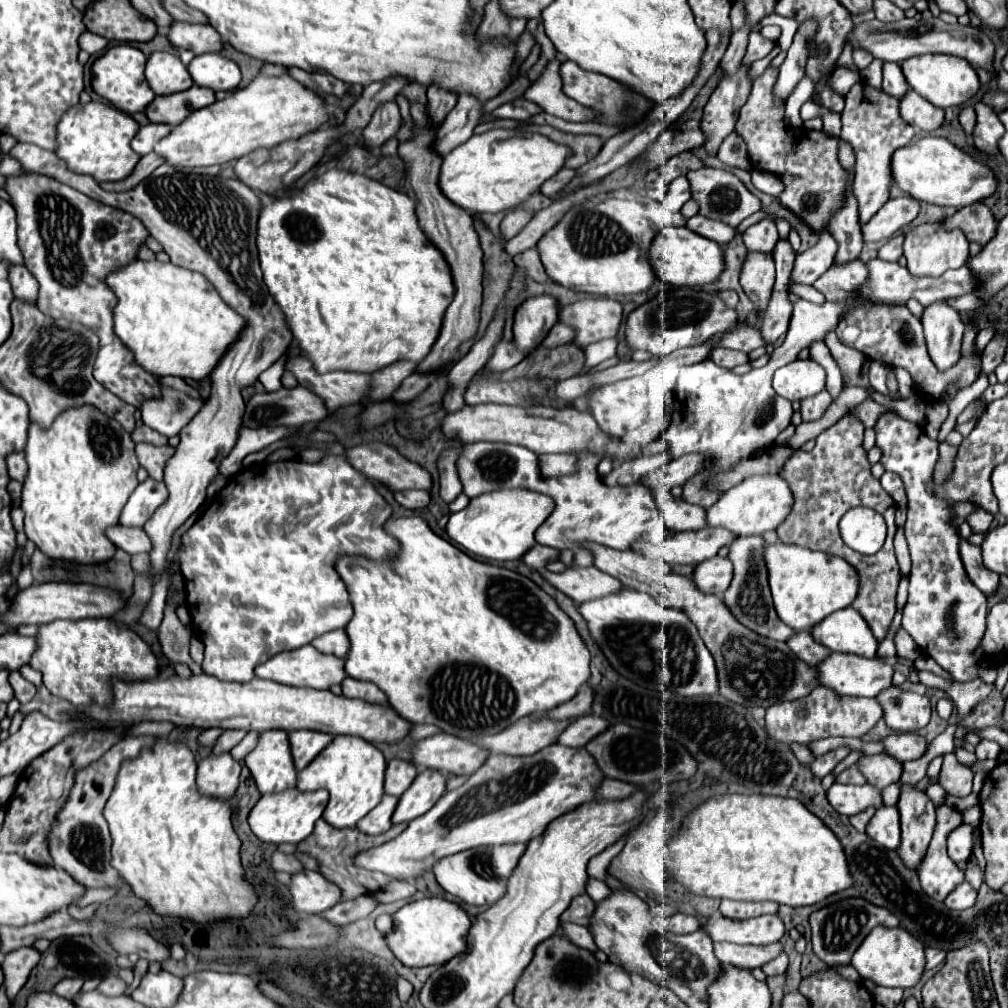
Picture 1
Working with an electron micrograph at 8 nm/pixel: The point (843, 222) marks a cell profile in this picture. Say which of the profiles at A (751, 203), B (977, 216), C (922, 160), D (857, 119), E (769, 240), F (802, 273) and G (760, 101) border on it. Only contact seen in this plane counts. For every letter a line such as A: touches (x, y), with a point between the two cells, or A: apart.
A: apart
B: apart
C: apart
D: touches (857, 207)
E: apart
F: touches (836, 242)
G: touches (840, 209)

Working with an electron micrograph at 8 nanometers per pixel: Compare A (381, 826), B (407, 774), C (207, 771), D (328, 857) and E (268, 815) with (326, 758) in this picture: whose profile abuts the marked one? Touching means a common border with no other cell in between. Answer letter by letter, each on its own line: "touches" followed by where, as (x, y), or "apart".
A: touches (369, 810)
B: touches (383, 777)
C: apart
D: touches (335, 826)
E: touches (317, 790)

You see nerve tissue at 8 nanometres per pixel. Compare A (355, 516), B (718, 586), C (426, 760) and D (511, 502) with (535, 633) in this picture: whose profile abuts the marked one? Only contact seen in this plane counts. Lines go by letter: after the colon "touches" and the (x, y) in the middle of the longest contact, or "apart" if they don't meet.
A: touches (370, 560)
B: apart
C: touches (456, 736)
D: touches (472, 554)

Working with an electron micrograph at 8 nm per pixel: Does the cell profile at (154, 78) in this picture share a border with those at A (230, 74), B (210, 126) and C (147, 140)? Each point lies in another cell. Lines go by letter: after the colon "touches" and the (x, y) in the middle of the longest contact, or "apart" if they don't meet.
A: touches (190, 74)
B: apart
C: apart

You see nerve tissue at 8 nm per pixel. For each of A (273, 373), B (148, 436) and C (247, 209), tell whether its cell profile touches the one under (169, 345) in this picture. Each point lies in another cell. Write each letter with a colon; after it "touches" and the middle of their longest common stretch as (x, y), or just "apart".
A: apart
B: apart
C: touches (224, 302)

